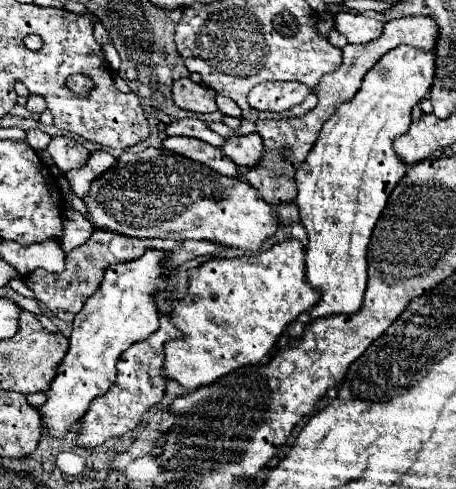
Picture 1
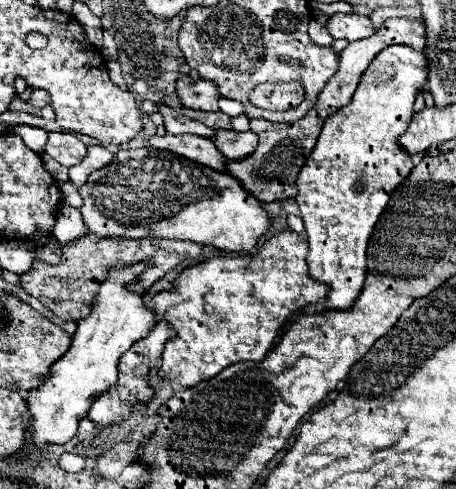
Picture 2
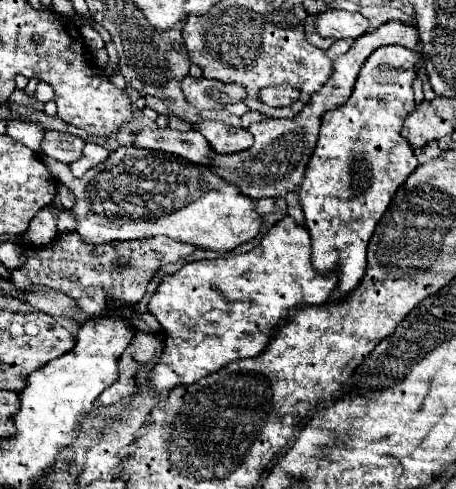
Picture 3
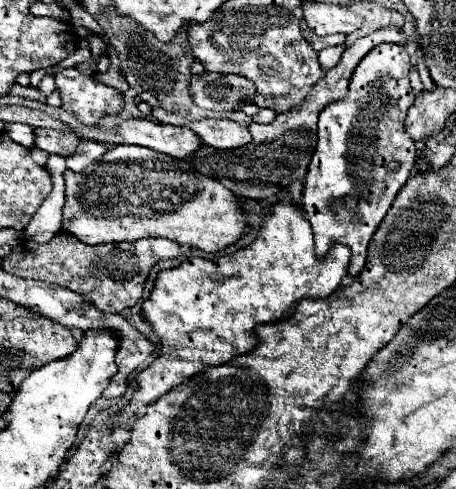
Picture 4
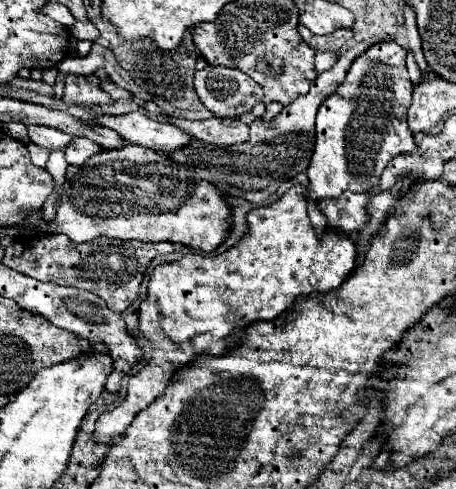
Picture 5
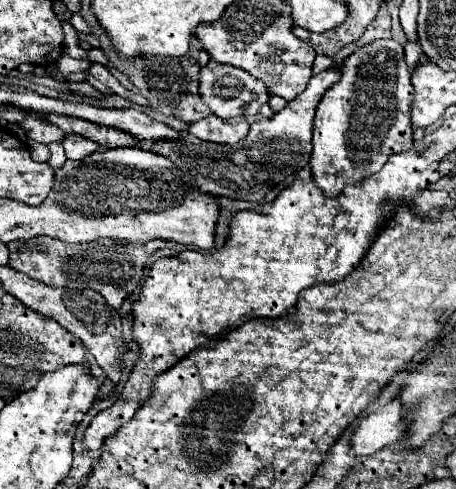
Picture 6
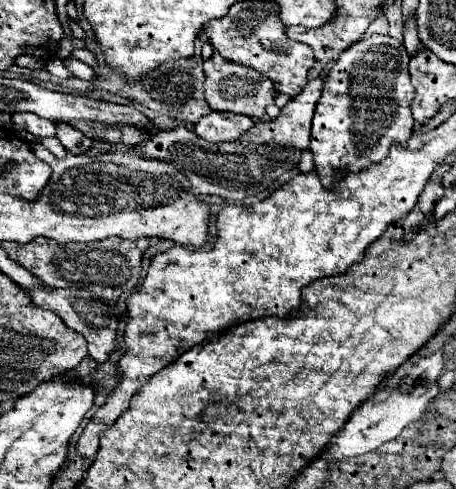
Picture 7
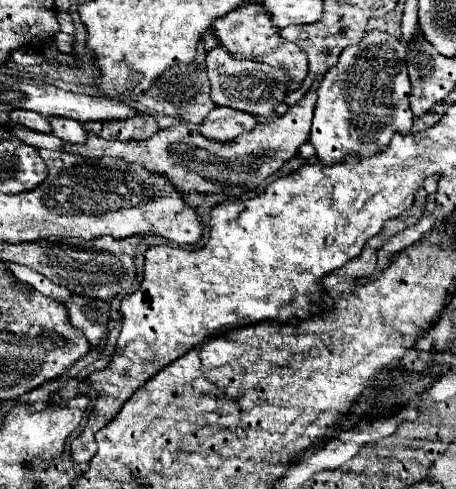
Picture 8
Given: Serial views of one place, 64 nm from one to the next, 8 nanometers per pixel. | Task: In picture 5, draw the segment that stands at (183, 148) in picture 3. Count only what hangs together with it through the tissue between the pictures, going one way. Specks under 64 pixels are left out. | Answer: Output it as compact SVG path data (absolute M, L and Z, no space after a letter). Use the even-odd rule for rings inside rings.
M130 112L124 116L100 116L102 126L118 132L126 142L152 148L156 152L176 152L192 142L192 136L174 124L148 118L144 112Z

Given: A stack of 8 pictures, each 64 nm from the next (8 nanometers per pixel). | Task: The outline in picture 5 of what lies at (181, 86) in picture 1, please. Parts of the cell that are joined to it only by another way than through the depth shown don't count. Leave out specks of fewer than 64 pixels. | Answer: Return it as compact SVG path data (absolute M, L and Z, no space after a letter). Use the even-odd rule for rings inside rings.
M204 68L194 72L194 90L200 102L218 118L238 118L262 100L262 88L234 68Z

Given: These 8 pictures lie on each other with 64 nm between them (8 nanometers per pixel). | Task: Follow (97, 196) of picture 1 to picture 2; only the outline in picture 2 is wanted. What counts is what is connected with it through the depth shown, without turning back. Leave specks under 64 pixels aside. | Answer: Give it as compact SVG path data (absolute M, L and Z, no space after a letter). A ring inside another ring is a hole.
M156 148L120 150L106 168L102 168L98 172L92 172L90 180L78 192L84 198L84 206L80 208L80 212L84 216L84 224L86 224L86 228L88 228L90 234L96 234L100 238L106 238L106 236L120 236L120 238L148 238L148 236L158 236L158 238L172 238L172 240L192 240L192 242L198 242L198 244L216 246L216 248L226 250L226 252L250 252L250 250L254 250L254 246L258 244L258 240L270 230L270 224L272 224L270 222L270 216L264 210L264 204L260 200L256 200L248 190L244 190L242 184L238 184L238 180L234 176L216 172L216 170L206 168L202 164L196 164L196 162L186 160L182 156L176 156L176 154L168 152L168 150L156 150Z

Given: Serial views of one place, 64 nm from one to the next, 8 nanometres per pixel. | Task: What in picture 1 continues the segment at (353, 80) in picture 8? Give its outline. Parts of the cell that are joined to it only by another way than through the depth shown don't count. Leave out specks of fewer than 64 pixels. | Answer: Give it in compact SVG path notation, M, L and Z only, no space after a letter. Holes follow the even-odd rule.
M398 46L382 56L382 60L372 66L372 70L364 76L362 88L356 96L344 102L336 114L324 122L320 136L310 150L308 158L296 172L298 198L296 204L300 208L300 220L308 232L308 248L306 248L306 282L312 288L318 288L320 300L308 312L310 320L326 318L334 314L354 314L364 304L366 290L366 252L372 230L386 206L386 200L400 178L406 174L408 166L398 160L392 152L394 138L402 136L410 128L412 108L426 98L434 82L434 50L424 52L412 46Z

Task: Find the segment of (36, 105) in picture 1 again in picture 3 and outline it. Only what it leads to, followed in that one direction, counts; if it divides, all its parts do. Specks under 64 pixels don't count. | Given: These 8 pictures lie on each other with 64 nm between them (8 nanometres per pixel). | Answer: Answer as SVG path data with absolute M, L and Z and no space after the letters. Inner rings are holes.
M40 82L36 88L36 94L34 94L34 98L36 100L40 100L42 103L47 103L52 100L54 96L53 88L49 84L45 82Z

